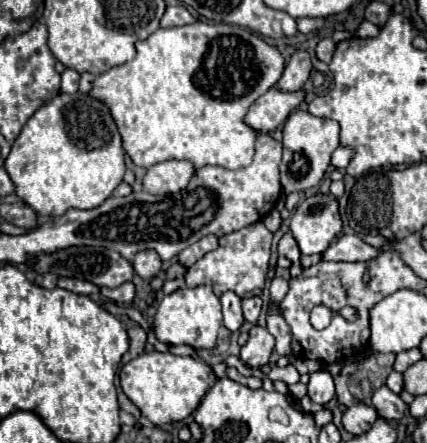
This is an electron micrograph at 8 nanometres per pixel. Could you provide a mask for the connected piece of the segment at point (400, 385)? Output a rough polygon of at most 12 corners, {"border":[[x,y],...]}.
{"border":[[392,372],[386,386],[394,394],[404,390],[404,374]]}

